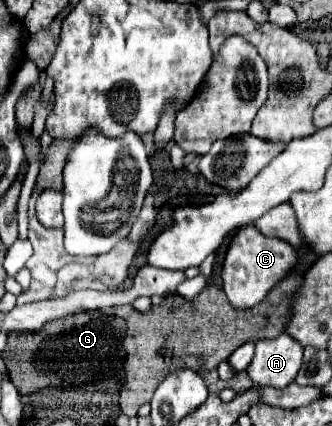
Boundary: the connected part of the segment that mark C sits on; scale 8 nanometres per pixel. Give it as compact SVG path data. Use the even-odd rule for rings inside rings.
M243 226L235 234L227 250L221 274L223 290L231 306L237 306L239 310L249 310L249 306L263 302L269 290L273 290L273 286L277 286L277 282L281 282L295 264L297 264L297 252L289 242L263 236L255 226Z

